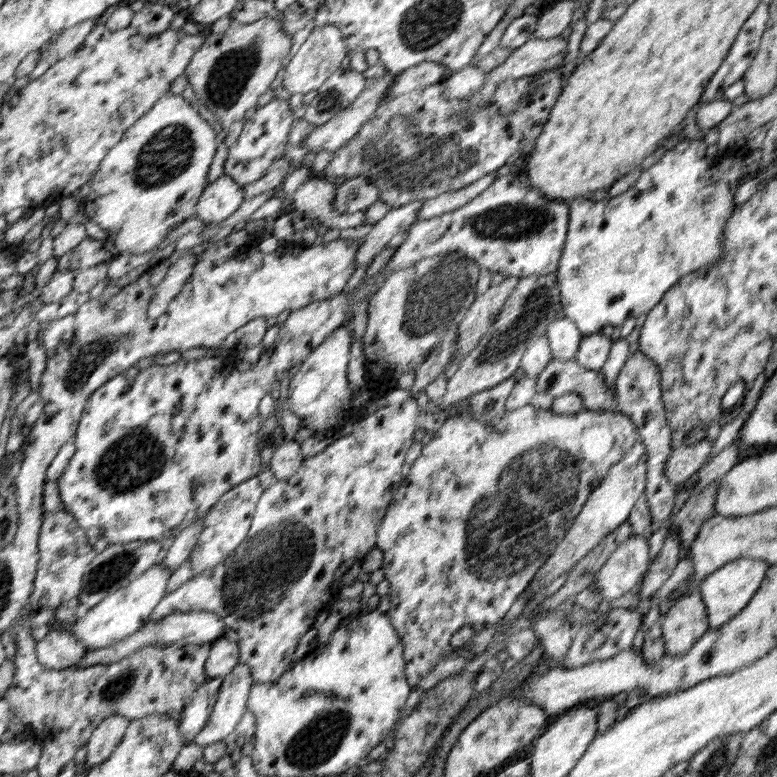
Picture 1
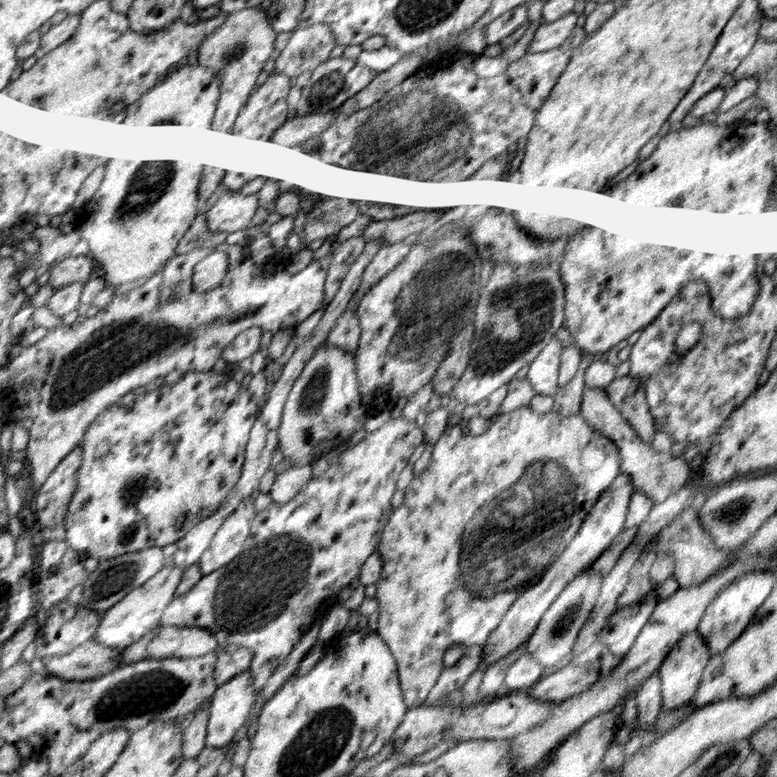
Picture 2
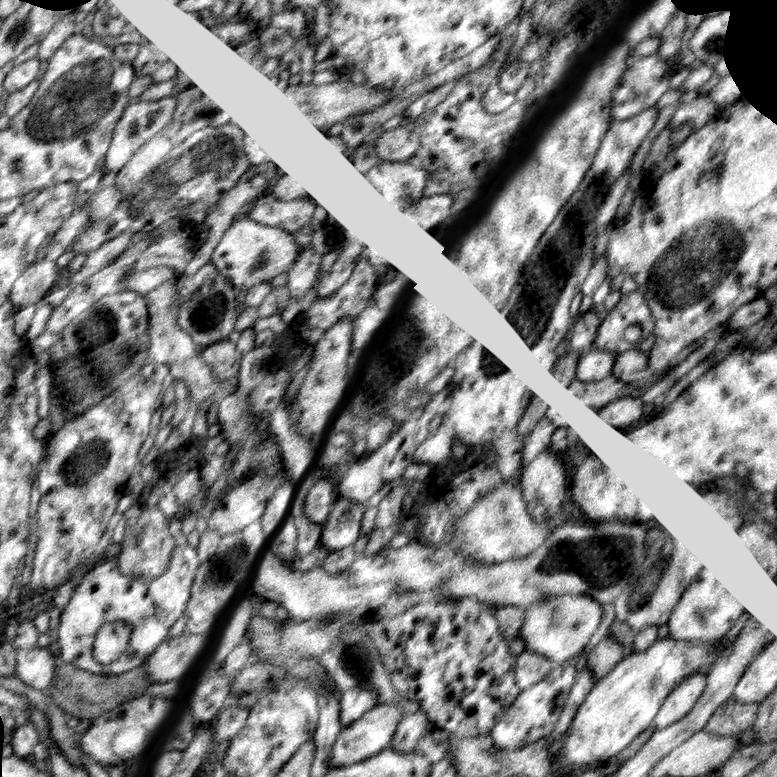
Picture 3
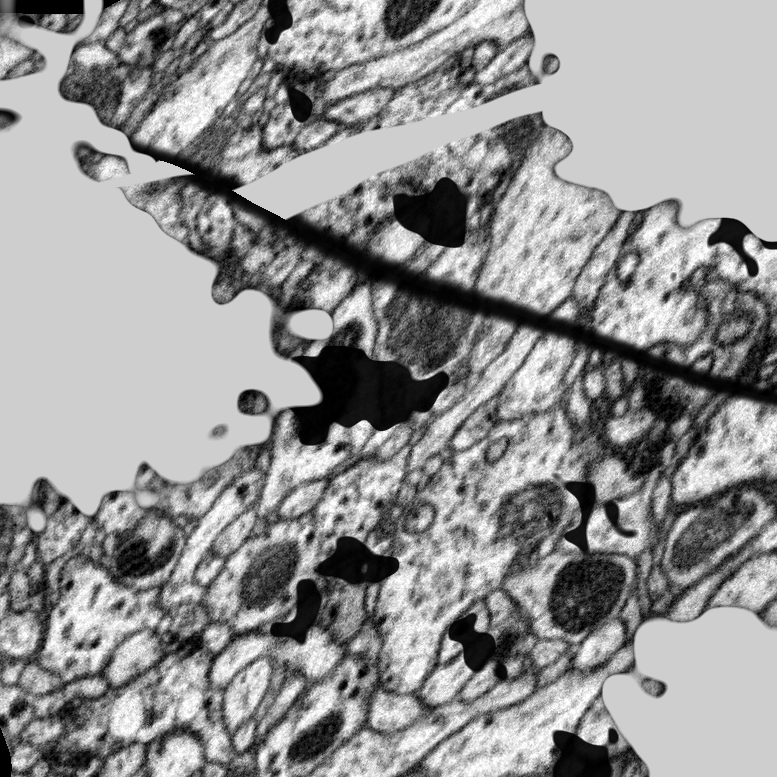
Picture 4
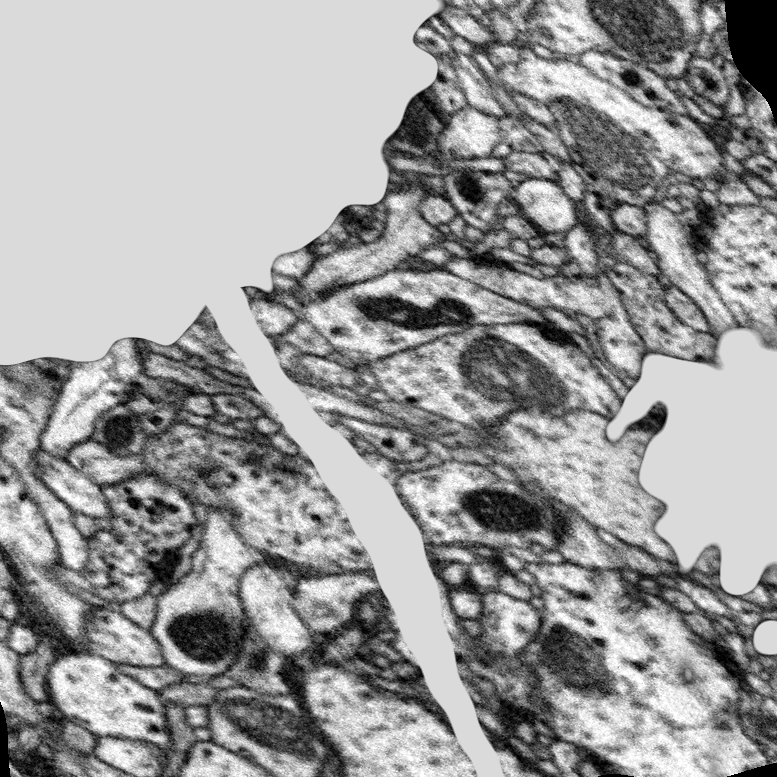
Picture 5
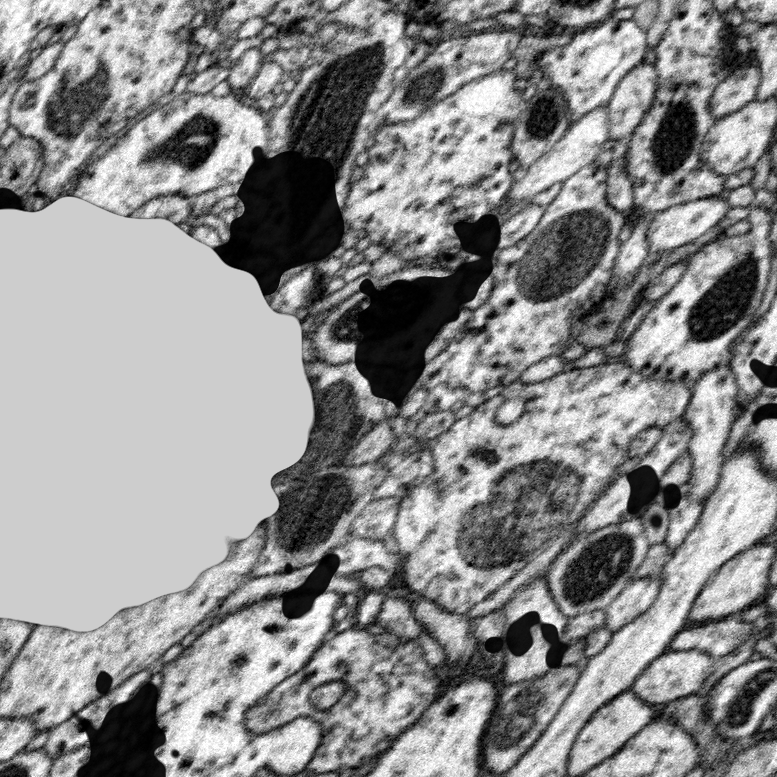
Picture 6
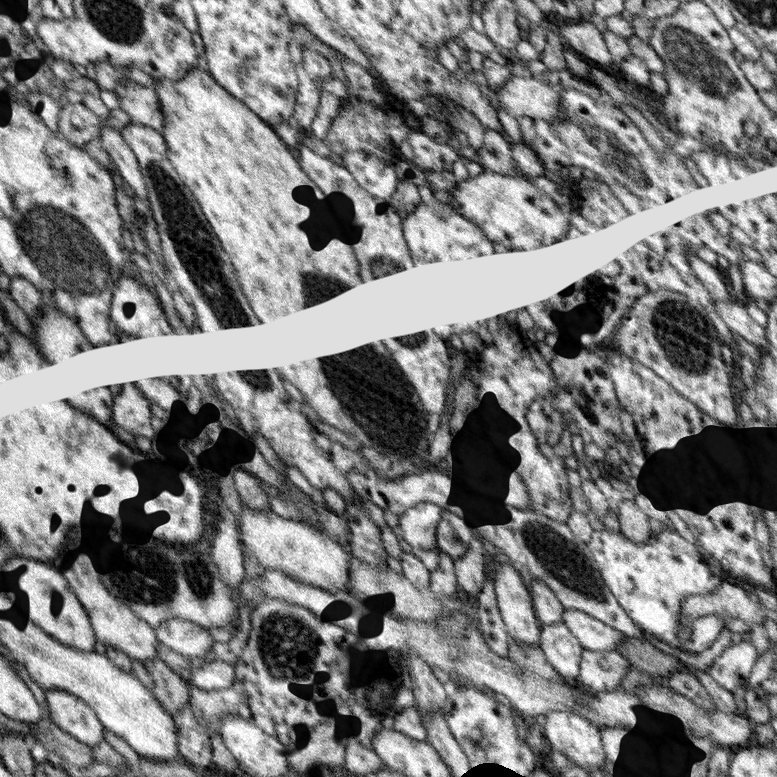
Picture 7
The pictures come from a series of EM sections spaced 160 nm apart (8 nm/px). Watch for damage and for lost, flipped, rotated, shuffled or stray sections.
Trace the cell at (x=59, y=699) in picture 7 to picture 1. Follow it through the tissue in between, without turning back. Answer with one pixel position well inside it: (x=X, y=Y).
(x=686, y=622)

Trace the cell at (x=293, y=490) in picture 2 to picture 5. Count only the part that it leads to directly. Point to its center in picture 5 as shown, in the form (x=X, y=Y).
(x=265, y=318)

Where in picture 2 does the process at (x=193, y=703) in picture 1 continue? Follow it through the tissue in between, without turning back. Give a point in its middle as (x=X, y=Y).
(x=195, y=733)

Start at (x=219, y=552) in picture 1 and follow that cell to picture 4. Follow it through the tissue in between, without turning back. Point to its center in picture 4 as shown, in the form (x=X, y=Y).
(x=233, y=538)

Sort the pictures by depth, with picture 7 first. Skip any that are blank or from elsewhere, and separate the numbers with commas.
7, 3, 5, 4, 6, 2, 1

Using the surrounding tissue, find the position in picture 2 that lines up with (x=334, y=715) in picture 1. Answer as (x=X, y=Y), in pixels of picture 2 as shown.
(x=332, y=728)

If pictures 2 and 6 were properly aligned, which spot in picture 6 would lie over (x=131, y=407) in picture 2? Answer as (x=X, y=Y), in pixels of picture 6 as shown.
(x=378, y=134)

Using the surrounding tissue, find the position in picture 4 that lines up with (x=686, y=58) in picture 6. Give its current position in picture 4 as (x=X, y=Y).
(x=76, y=723)

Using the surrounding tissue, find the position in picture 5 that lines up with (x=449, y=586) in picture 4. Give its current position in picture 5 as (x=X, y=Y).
(x=197, y=487)

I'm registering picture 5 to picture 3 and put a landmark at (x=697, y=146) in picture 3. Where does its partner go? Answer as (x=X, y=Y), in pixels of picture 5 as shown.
(x=685, y=638)

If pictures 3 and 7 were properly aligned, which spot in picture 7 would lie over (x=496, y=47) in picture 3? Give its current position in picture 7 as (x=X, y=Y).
(x=317, y=19)

